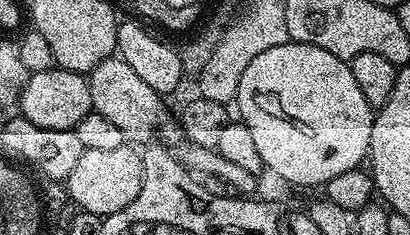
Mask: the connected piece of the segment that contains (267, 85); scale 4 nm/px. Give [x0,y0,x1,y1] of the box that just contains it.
[236,40,375,185]

